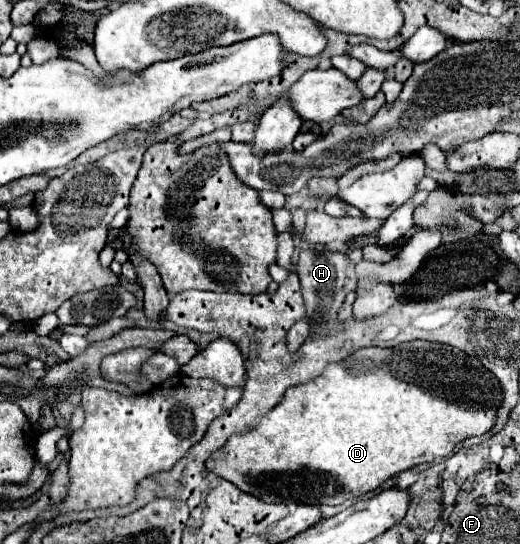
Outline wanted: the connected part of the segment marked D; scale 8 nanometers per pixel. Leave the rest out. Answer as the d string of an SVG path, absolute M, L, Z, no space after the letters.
M409 341L409 343L403 343L403 345L391 347L391 349L365 347L365 349L355 351L353 355L349 355L345 361L329 365L325 369L325 373L319 375L317 379L313 379L313 381L309 381L305 385L295 385L295 387L287 389L283 401L271 413L267 413L261 419L261 425L257 425L249 433L241 433L241 435L229 437L227 445L223 449L215 451L207 459L207 469L213 471L219 477L231 481L241 491L263 499L265 503L341 505L347 499L361 497L365 493L375 491L383 481L395 477L397 473L401 473L405 469L411 469L415 465L431 463L431 461L437 461L441 457L447 457L457 443L461 443L461 441L465 441L469 437L483 435L483 433L491 431L495 421L497 421L497 409L501 407L501 401L503 401L503 393L501 393L501 385L499 385L497 377L493 377L493 373L489 369L485 369L479 359L475 359L475 357L463 353L461 349L451 347L451 345L441 345L441 343L431 343L431 341Z

